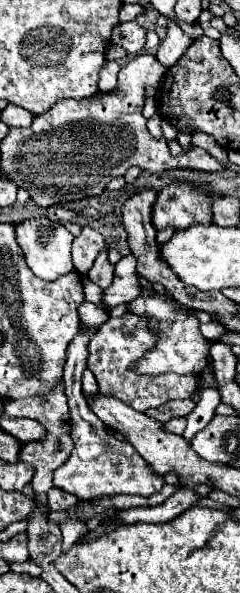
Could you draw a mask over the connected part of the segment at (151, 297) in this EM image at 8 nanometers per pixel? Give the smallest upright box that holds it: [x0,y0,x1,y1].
[127,288,211,376]

